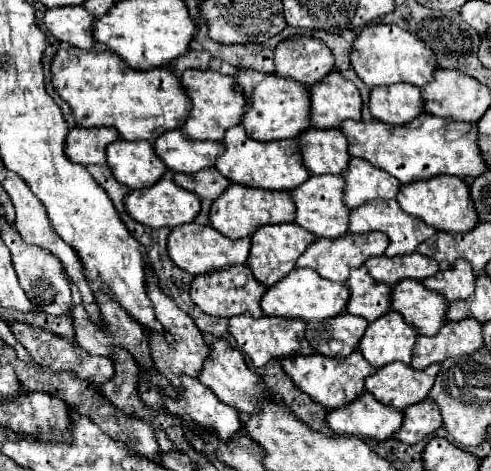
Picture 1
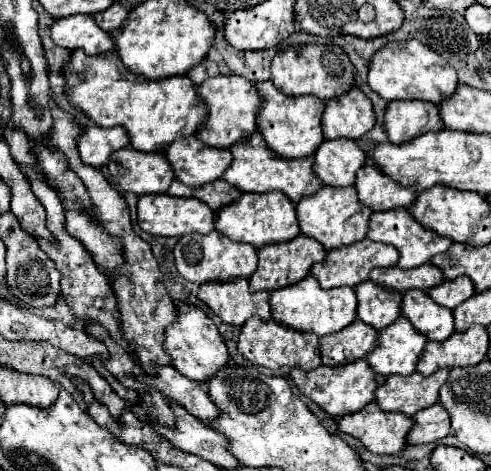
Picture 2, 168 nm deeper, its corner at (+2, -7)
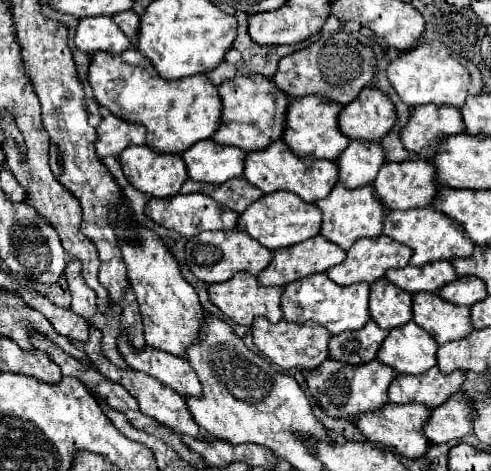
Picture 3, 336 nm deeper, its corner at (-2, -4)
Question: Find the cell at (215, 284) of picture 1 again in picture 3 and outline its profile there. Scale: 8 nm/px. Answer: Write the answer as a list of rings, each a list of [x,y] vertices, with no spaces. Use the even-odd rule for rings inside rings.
[[[236,273],[230,281],[224,283],[214,283],[210,285],[210,301],[230,319],[234,319],[240,325],[252,325],[254,317],[262,315],[272,323],[278,323],[282,319],[282,309],[280,309],[280,297],[282,297],[282,287],[262,287],[258,285],[258,279],[250,273]]]

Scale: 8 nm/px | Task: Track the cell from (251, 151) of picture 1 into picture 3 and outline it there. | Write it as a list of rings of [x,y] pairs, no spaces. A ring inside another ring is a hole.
[[[274,141],[264,151],[248,153],[248,165],[244,165],[244,177],[252,181],[252,185],[262,189],[264,193],[290,191],[290,193],[300,195],[304,201],[314,203],[314,201],[324,199],[332,191],[332,187],[338,181],[338,169],[336,169],[336,161],[298,157],[292,153],[292,149],[284,141]]]

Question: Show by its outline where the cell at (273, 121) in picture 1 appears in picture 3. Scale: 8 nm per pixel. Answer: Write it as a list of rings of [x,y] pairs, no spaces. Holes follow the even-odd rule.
[[[304,97],[304,99],[290,99],[288,105],[288,115],[286,115],[286,131],[284,131],[284,141],[288,141],[288,147],[294,153],[312,155],[316,159],[332,159],[340,157],[340,153],[348,147],[348,137],[340,133],[338,127],[338,115],[344,107],[336,101],[328,101],[326,97]]]

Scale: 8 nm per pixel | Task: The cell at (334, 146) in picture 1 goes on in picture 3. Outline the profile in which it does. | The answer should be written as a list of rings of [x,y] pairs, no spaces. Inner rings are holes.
[[[350,141],[336,163],[340,167],[340,183],[348,189],[356,189],[370,185],[376,179],[386,157],[380,143]]]

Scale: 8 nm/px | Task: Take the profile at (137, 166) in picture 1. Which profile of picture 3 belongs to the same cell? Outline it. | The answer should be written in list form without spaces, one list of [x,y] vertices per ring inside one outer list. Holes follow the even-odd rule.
[[[146,145],[124,149],[120,163],[128,183],[154,197],[178,195],[188,179],[188,169],[180,155],[156,153]]]

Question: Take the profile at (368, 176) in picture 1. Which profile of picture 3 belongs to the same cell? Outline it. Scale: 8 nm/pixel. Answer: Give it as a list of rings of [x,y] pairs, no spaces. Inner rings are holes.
[[[406,159],[402,163],[384,163],[384,169],[380,169],[376,181],[374,181],[376,193],[382,199],[382,203],[388,209],[412,209],[412,207],[426,207],[432,205],[438,197],[440,185],[436,183],[436,169],[426,159]]]

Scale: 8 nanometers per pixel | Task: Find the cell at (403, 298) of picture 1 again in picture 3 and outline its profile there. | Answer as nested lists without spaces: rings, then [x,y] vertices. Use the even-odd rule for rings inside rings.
[[[416,293],[412,299],[414,323],[436,337],[438,345],[462,339],[474,329],[470,321],[470,307],[452,305],[436,293]]]

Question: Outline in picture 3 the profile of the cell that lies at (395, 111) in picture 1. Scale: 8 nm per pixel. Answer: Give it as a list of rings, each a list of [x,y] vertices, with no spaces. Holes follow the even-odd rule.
[[[424,105],[424,109],[412,111],[412,117],[410,117],[408,125],[402,129],[400,139],[410,153],[416,153],[424,159],[432,159],[438,143],[444,137],[458,135],[458,133],[464,133],[464,131],[466,131],[466,127],[464,127],[464,121],[462,121],[462,113],[458,109],[440,109],[438,105]]]

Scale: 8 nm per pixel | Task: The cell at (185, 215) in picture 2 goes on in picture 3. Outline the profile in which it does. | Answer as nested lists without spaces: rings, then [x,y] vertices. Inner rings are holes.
[[[178,193],[174,197],[164,197],[164,199],[152,197],[150,203],[146,205],[146,215],[154,223],[158,223],[166,229],[174,229],[176,233],[180,233],[186,239],[192,239],[202,231],[230,231],[230,229],[236,229],[238,217],[240,217],[236,211],[222,207],[220,203],[216,203],[212,197],[208,197],[204,193],[190,193],[190,195]]]

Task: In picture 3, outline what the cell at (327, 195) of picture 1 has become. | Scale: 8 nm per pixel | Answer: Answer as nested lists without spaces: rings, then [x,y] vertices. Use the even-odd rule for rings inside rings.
[[[338,183],[330,191],[330,195],[326,199],[320,199],[316,205],[322,209],[322,215],[324,215],[320,235],[340,245],[344,251],[348,251],[362,237],[380,237],[382,235],[386,209],[382,201],[378,199],[374,185],[364,185],[358,189],[344,189],[344,185]]]

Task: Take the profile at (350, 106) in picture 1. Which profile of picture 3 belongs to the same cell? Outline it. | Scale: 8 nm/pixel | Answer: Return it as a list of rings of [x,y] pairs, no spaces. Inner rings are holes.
[[[366,87],[340,113],[340,131],[348,139],[380,141],[396,125],[394,103],[376,87]]]

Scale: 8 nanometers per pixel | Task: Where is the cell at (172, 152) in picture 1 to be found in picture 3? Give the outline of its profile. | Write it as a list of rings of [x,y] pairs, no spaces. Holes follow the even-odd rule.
[[[204,139],[182,153],[188,175],[200,183],[224,183],[242,177],[246,153],[238,147],[218,145],[214,139]]]

